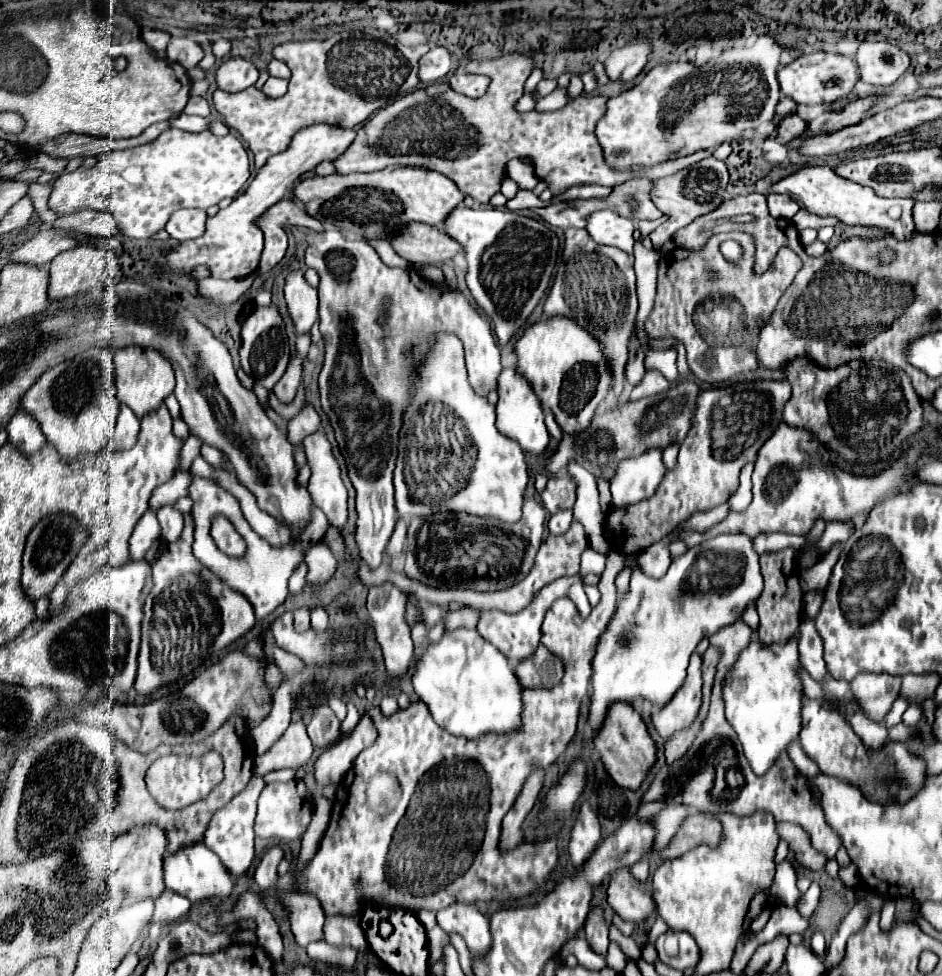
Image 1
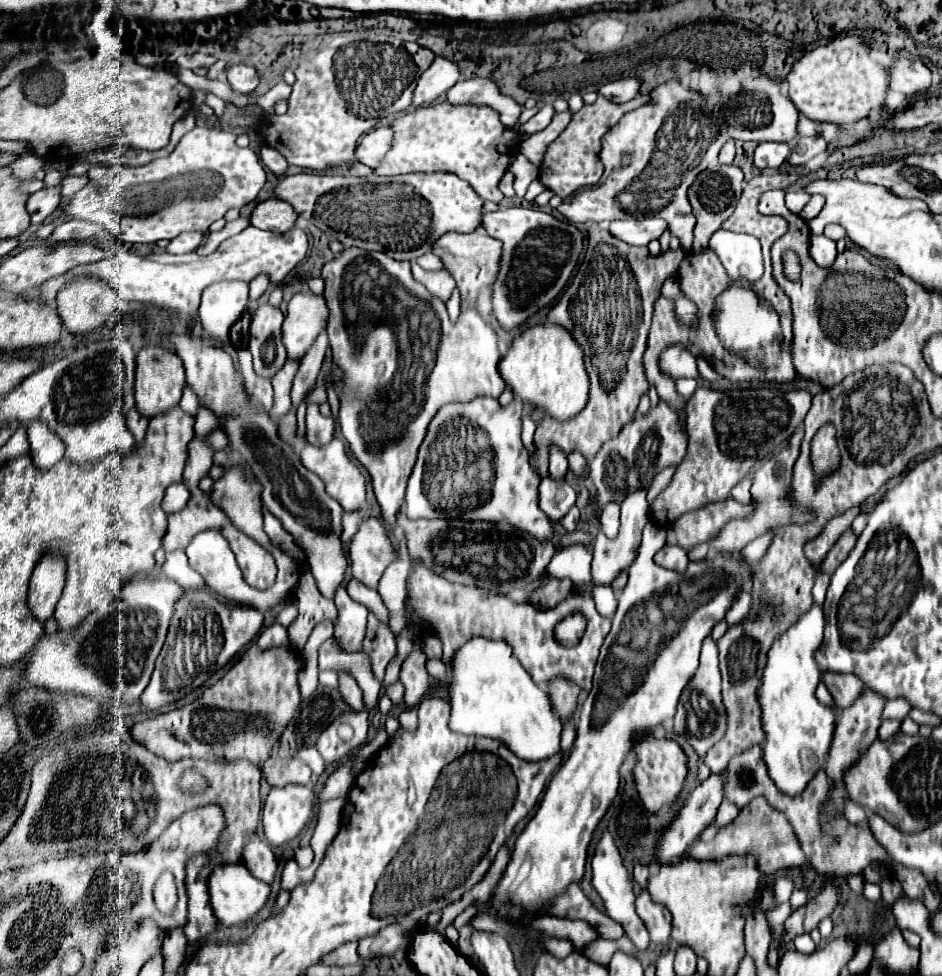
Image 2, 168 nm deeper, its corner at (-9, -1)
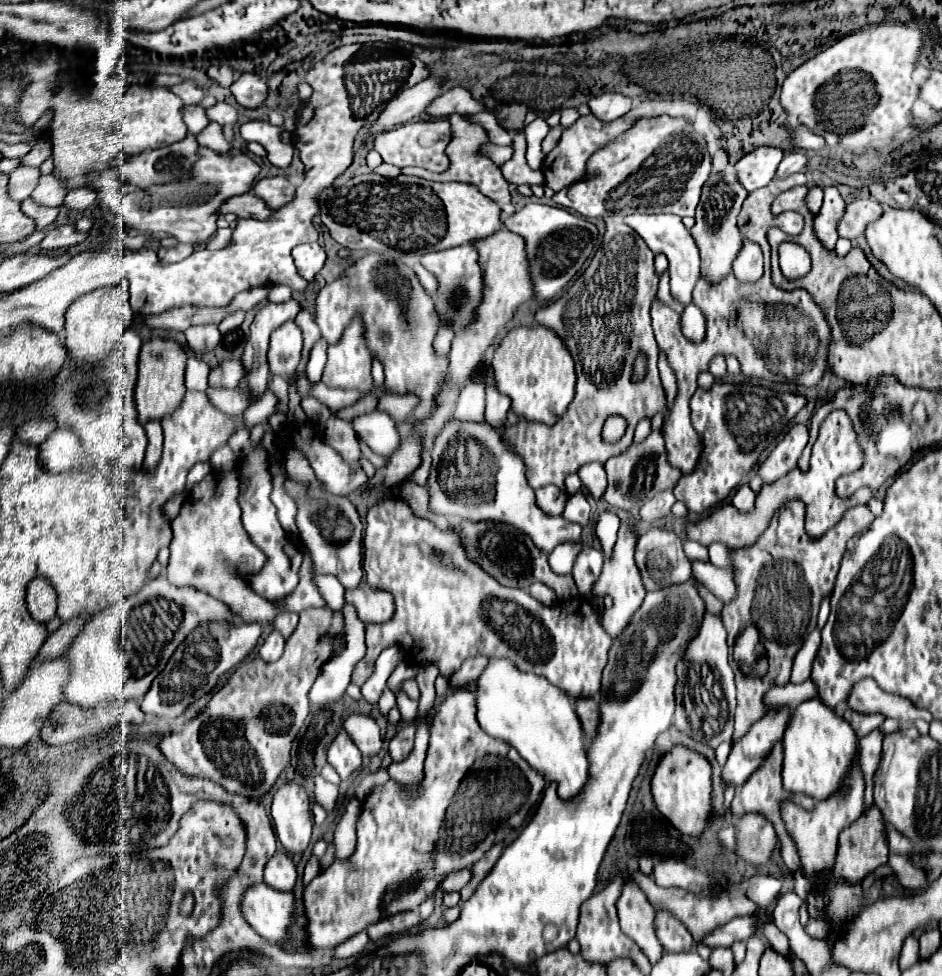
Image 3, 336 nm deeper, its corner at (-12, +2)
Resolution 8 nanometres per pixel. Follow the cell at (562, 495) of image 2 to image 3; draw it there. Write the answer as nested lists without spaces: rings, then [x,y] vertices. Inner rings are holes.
[[[546,485],[536,491],[536,505],[540,505],[540,509],[544,509],[548,515],[562,515],[566,501],[568,495],[556,485]]]

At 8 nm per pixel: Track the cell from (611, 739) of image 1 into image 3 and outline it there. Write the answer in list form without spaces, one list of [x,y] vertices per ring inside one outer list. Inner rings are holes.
[[[674,745],[670,751],[666,751],[660,757],[650,785],[652,785],[652,797],[656,803],[656,809],[666,817],[666,821],[672,827],[676,827],[680,833],[700,835],[700,831],[708,823],[710,791],[712,791],[710,763],[706,761],[706,757],[684,745]],[[704,785],[706,785],[706,791],[702,791]]]

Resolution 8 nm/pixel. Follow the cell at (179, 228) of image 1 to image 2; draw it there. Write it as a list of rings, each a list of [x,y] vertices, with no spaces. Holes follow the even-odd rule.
[[[185,232],[185,234],[179,234],[177,238],[173,238],[169,242],[169,246],[165,248],[169,254],[187,254],[187,252],[195,252],[197,246],[201,244],[203,240],[203,232]]]

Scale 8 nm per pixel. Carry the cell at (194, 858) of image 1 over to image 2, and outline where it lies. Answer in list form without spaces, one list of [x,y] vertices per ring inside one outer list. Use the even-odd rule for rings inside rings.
[[[227,864],[213,870],[209,878],[209,894],[211,894],[213,912],[219,918],[219,922],[225,926],[237,926],[251,920],[265,906],[265,902],[271,896],[271,886],[257,880],[243,864],[235,864],[235,866]]]

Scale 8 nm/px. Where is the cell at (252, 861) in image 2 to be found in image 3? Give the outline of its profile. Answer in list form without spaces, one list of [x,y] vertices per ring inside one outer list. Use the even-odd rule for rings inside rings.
[[[276,851],[264,867],[264,883],[278,891],[292,891],[296,883],[296,867],[284,851]]]

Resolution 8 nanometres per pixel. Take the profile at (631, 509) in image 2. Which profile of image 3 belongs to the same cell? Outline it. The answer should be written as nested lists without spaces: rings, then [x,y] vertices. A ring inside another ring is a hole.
[[[622,523],[620,525],[618,541],[614,545],[614,551],[612,551],[610,557],[604,557],[602,573],[600,573],[598,581],[594,583],[594,593],[596,595],[600,595],[600,597],[610,595],[612,601],[614,601],[614,605],[610,609],[604,609],[604,613],[602,613],[602,625],[612,635],[612,639],[628,625],[632,613],[640,607],[640,603],[642,603],[642,599],[646,595],[646,589],[644,589],[644,583],[642,583],[642,575],[640,575],[640,569],[638,569],[636,559],[634,559],[638,537],[640,537],[640,533],[636,533],[630,523]]]

